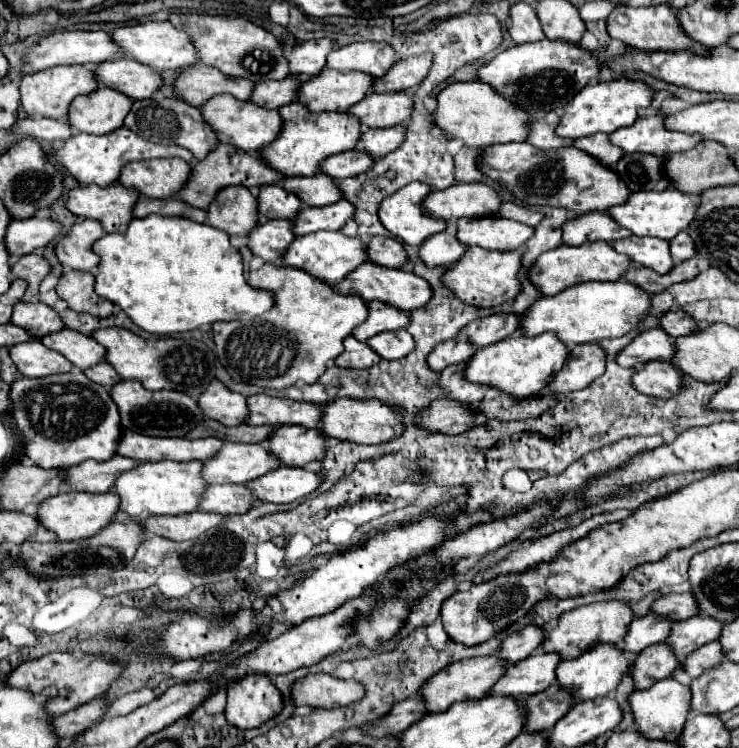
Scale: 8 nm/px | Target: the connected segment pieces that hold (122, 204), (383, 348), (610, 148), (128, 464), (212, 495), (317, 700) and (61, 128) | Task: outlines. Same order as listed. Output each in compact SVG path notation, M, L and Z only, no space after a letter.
M121 183L103 189L99 185L81 185L69 193L67 209L75 215L101 221L107 233L125 233L139 197L139 191Z
M397 329L397 331L387 331L371 337L367 341L371 349L381 357L381 359L403 359L407 353L415 349L413 337L407 333L407 329Z
M595 133L591 137L581 137L575 139L575 147L579 147L581 151L599 157L603 161L603 165L615 167L615 161L619 161L619 157L623 157L623 149L617 149L617 145L613 145L609 141L607 133Z
M115 455L107 461L83 461L83 465L75 465L65 471L67 485L77 491L105 493L115 487L115 481L127 469L135 469L139 463L129 457Z
M209 485L199 509L231 517L247 513L257 503L259 499L255 499L247 485Z
M305 675L291 685L291 701L295 707L307 705L313 709L343 707L357 701L363 695L363 687L355 681L335 679L331 675Z
M31 117L17 121L13 131L23 137L29 135L33 139L45 139L45 141L53 141L53 143L65 143L73 135L73 129L71 129L71 125L67 125L67 121L31 119Z

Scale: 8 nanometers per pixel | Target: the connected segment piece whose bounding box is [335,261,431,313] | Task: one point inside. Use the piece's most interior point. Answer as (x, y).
(406, 291)

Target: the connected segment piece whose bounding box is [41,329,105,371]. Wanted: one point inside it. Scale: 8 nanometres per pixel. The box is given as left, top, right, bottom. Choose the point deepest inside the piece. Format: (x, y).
(82, 351)

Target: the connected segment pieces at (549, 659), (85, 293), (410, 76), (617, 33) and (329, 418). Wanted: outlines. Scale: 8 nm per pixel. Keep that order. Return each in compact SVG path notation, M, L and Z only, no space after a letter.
M555 653L529 655L527 659L509 665L503 677L487 691L487 695L501 697L535 695L555 681L555 665L559 661L561 661L559 655Z
M67 271L59 283L57 293L69 303L73 311L91 313L95 317L109 317L113 313L113 303L95 293L95 275L89 271Z
M423 53L417 57L401 59L389 69L389 73L375 79L375 91L391 93L391 91L413 89L423 81L423 77L427 77L431 65L433 65L433 53Z
M617 5L613 13L607 17L607 31L611 39L619 39L639 51L691 51L699 57L707 57L707 47L697 45L687 33L681 29L681 23L677 19L677 11L669 5L651 5L651 7L629 7L629 5Z
M339 397L339 399L331 401L327 407L323 407L323 435L327 435L327 437L337 437L341 441L355 441L355 443L371 445L371 443L393 441L403 431L405 431L403 415L379 399Z

